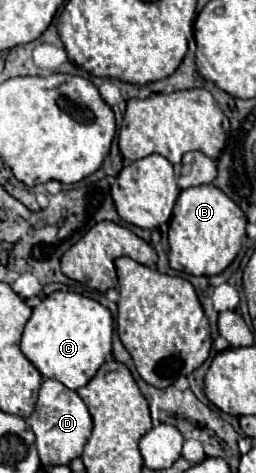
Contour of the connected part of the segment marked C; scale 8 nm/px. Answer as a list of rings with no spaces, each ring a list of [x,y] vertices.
[[[56,291],[32,309],[20,349],[42,377],[58,379],[68,389],[76,391],[96,375],[106,355],[112,351],[112,329],[112,313],[104,305],[80,293]]]

